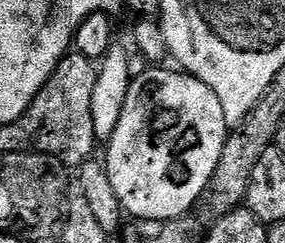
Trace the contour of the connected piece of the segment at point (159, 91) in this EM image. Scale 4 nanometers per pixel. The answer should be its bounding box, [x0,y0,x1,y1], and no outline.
[106,65,230,223]

